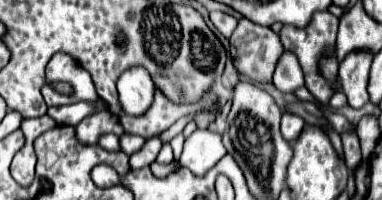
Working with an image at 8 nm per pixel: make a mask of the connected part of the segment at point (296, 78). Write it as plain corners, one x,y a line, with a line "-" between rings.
290,50
282,52
282,56
278,58
272,82
282,92
294,92
296,88
304,86
304,74
302,74
300,62

